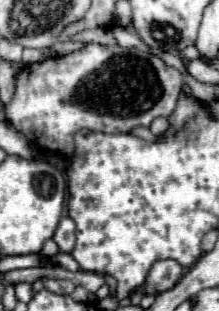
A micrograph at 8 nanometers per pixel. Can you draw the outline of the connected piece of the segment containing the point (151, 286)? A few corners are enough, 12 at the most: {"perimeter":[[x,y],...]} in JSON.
{"perimeter":[[158,260],[142,292],[164,292],[184,274],[176,260]]}

